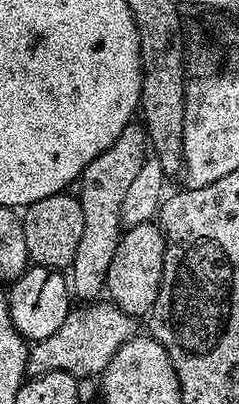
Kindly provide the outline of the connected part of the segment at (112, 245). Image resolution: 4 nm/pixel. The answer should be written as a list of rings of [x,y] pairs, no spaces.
[[[133,120],[122,130],[122,136],[106,148],[97,158],[92,160],[78,179],[78,197],[82,204],[82,241],[78,244],[78,252],[70,267],[70,286],[80,298],[96,300],[104,290],[104,281],[110,268],[110,260],[114,260],[114,252],[120,243],[122,223],[122,200],[126,200],[126,192],[130,183],[138,177],[142,164],[149,161],[150,143],[143,125]]]

